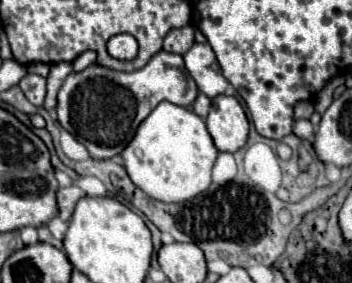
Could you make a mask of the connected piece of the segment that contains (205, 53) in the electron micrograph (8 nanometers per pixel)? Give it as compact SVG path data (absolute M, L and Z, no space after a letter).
M195 43L185 53L185 67L195 79L199 91L203 91L209 99L227 91L229 81L223 77L217 57L209 43Z

